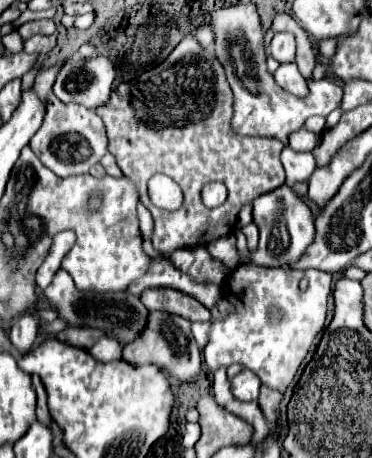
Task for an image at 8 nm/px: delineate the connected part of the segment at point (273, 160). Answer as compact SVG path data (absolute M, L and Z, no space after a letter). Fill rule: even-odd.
M186 36L172 54L158 64L156 68L144 72L140 78L132 82L122 82L118 88L110 94L110 100L104 106L96 108L96 114L104 120L110 146L108 150L116 158L116 164L120 166L122 174L130 178L140 194L140 202L150 210L154 218L154 230L152 230L152 246L168 256L170 252L178 248L198 248L208 246L210 242L230 236L238 222L238 212L244 204L250 204L260 194L266 194L286 182L284 166L280 162L282 144L274 138L250 138L240 136L232 132L230 118L232 118L232 90L226 82L224 68L216 60L212 48L202 48L196 40L196 36ZM162 172L170 176L184 192L184 206L176 212L166 212L156 208L146 192L146 182L156 174ZM206 182L222 182L228 188L228 198L218 208L206 208L200 202L200 190Z

